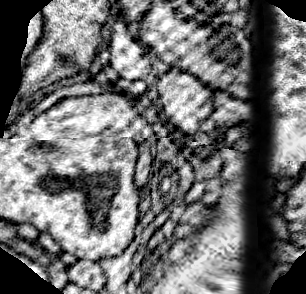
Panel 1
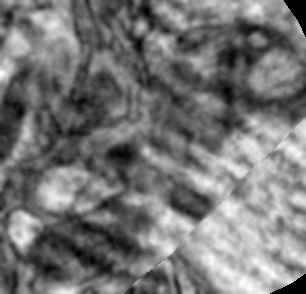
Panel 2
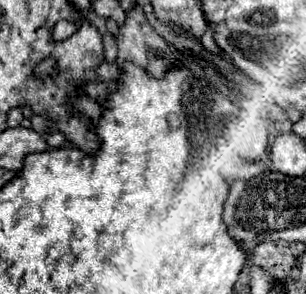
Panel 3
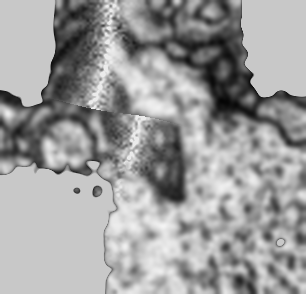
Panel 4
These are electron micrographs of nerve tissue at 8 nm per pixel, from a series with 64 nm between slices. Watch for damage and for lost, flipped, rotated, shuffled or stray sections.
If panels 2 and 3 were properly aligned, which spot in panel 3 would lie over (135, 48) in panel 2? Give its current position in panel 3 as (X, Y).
(105, 33)

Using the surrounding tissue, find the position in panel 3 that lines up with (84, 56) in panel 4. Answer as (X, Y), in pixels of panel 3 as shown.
(196, 53)

